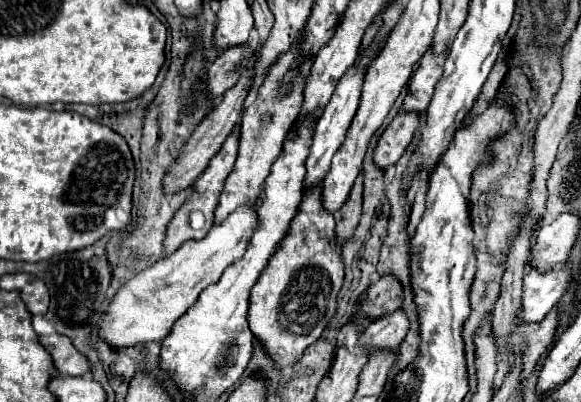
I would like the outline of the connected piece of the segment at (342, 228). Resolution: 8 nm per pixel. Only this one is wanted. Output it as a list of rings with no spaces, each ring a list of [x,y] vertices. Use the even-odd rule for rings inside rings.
[[[361,176],[357,178],[345,206],[333,214],[335,216],[335,222],[337,222],[337,236],[339,236],[339,248],[341,248],[341,242],[353,234],[353,230],[357,228],[357,222],[359,222],[359,216],[361,216],[361,194],[363,194],[363,182],[361,182]]]

